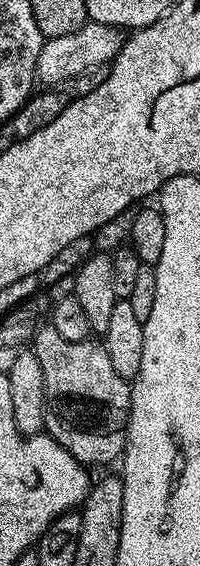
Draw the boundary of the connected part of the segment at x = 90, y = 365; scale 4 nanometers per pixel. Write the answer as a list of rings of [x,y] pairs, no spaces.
[[[50,325],[36,328],[36,337],[30,344],[30,350],[38,357],[42,365],[45,381],[45,421],[44,431],[50,438],[58,441],[79,463],[112,463],[124,454],[128,440],[128,418],[132,412],[132,389],[129,380],[118,377],[110,353],[106,353],[103,342],[92,343],[91,338],[82,341],[66,341],[58,334],[58,329]]]

